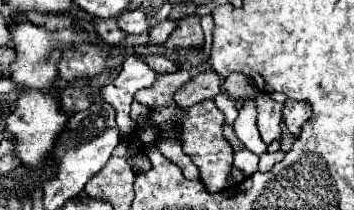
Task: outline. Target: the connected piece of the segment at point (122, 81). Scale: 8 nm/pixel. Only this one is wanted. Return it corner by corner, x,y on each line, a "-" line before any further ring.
135,53
125,58
115,81
111,81
99,89
99,95
107,103
111,103
117,111
117,125
121,129
121,137
133,133
133,127
137,127
137,123
129,117
129,105
133,101
133,95
139,89
151,87
157,81
157,77
159,77
157,71
153,71
147,65
145,55

